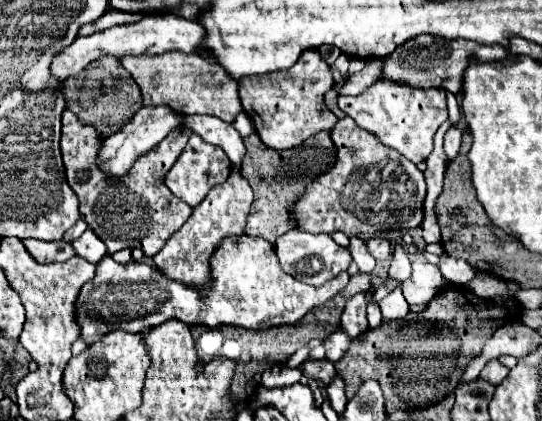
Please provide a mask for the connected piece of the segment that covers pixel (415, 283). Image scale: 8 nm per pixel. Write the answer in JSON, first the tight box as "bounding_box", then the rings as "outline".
{"bounding_box":[401,255,445,305],"outline":[[[421,255],[411,257],[411,263],[413,263],[413,275],[401,285],[403,295],[405,295],[407,303],[427,305],[441,291],[441,285],[445,279],[443,279],[439,267],[429,263]]]}

